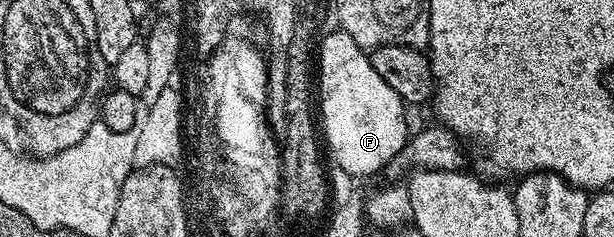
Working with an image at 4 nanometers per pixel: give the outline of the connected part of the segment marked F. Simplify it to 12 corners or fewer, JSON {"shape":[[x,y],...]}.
{"shape":[[353,35],[317,45],[330,155],[382,174],[408,110]]}

